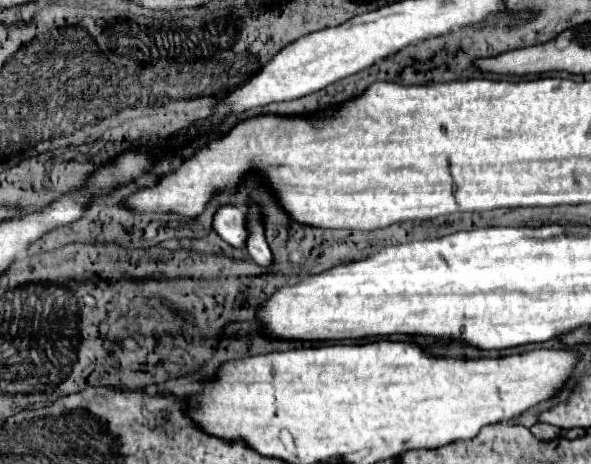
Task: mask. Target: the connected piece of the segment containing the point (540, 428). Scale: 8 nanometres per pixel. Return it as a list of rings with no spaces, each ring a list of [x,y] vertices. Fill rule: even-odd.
[[[537,423],[530,428],[532,434],[539,440],[548,441],[553,438],[557,438],[561,435],[561,429],[547,424],[547,423]]]

